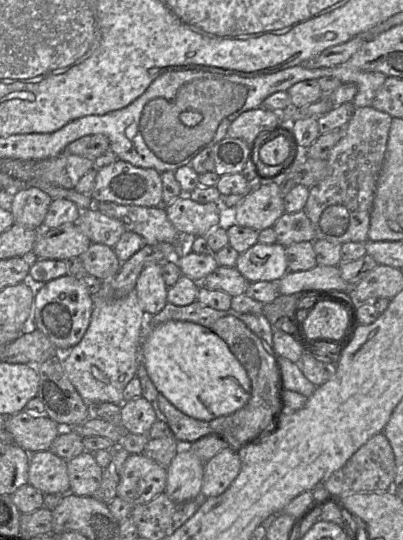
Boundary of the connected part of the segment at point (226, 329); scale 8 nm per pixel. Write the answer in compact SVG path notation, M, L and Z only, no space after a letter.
M196 300L186 306L177 306L168 302L159 313L146 319L148 329L171 320L189 321L207 327L227 343L230 351L245 368L251 381L249 400L234 413L215 419L218 423L229 423L229 428L233 425L233 438L227 438L233 445L236 445L236 426L242 426L244 432L256 433L268 424L278 411L278 376L275 358L264 349L261 339L241 321L241 314L231 308L226 311L216 310Z

